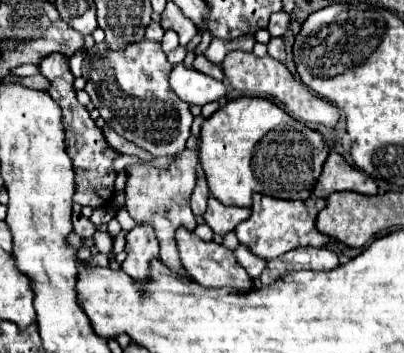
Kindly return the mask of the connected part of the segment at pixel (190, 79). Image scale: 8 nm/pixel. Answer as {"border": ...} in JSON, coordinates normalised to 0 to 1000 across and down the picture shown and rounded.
{"border":[[[455,181],[426,198],[426,255],[465,295],[505,300],[515,289],[545,283],[559,266],[559,244],[480,193],[455,193]]]}

